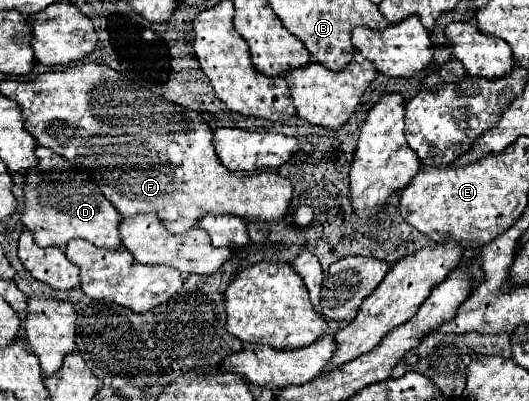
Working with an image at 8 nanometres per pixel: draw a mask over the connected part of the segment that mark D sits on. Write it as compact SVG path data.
M39 146L35 150L39 156L39 166L31 168L25 174L25 210L21 214L23 224L33 232L37 246L59 246L65 248L69 240L83 238L99 248L117 250L121 248L119 222L123 216L119 210L103 196L103 192L89 180L83 180L75 174L75 168L69 162L51 152L49 148Z

